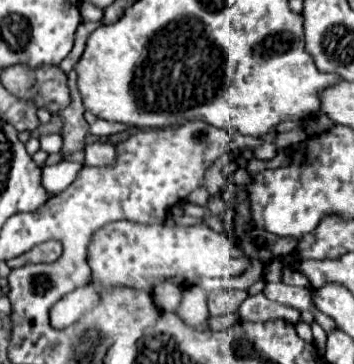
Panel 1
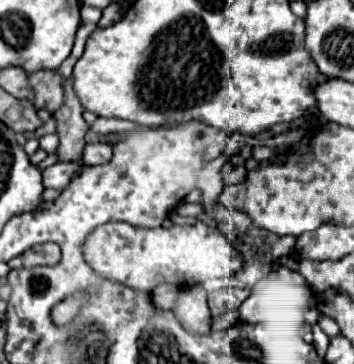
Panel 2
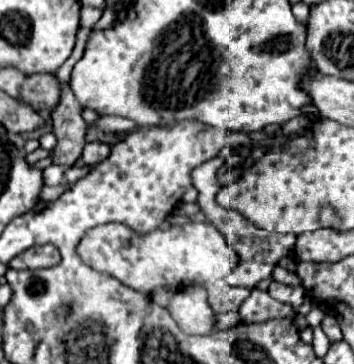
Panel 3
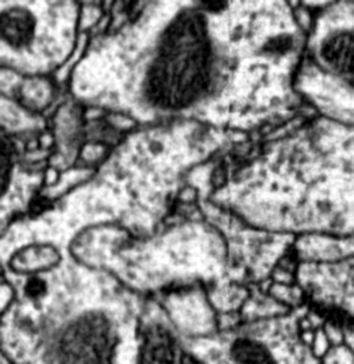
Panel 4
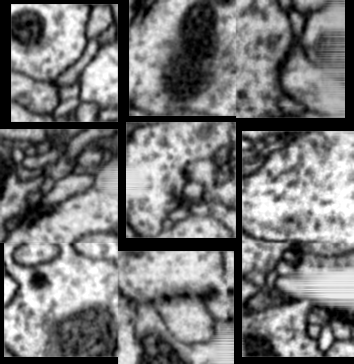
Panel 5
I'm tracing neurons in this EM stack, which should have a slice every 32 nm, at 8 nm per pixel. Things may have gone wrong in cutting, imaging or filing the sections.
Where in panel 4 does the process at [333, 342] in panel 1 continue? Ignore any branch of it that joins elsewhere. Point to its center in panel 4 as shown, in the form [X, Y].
[341, 362]

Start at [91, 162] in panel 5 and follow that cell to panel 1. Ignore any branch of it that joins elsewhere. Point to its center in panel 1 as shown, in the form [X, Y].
[97, 155]

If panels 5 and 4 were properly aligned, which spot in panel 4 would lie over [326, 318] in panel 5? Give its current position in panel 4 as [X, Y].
[321, 325]

